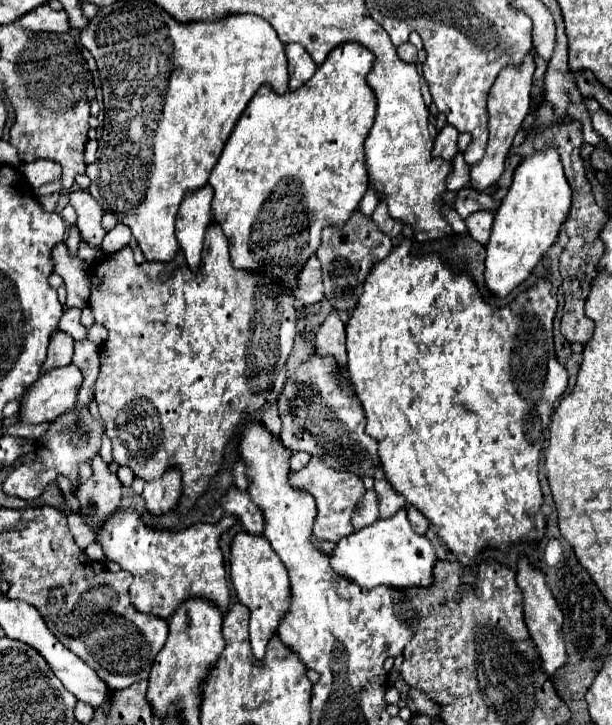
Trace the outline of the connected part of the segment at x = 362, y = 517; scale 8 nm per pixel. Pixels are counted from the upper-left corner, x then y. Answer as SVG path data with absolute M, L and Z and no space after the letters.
M366 491L366 495L358 501L356 511L352 515L352 527L354 531L358 531L376 519L378 519L378 495L376 491Z

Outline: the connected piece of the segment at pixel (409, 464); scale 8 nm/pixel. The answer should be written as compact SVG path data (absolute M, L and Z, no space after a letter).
M400 243L392 249L392 253L384 259L372 265L366 281L364 281L364 293L358 299L358 305L354 307L348 323L346 323L346 349L348 349L348 377L354 385L354 393L360 399L364 413L366 413L366 433L374 437L380 445L380 461L386 479L390 485L406 499L408 505L414 505L420 509L436 527L438 535L444 539L448 549L456 555L456 559L464 567L474 567L476 555L480 549L492 545L506 549L510 543L532 537L536 541L542 539L546 521L538 513L542 505L542 489L538 481L538 463L540 453L544 447L544 433L550 425L554 403L562 397L562 393L568 387L568 375L566 369L556 361L554 355L554 341L552 341L552 321L556 313L556 299L552 295L552 283L548 279L538 279L534 287L522 293L522 299L514 299L504 309L494 309L482 293L478 291L472 277L462 269L452 269L440 253L428 253L428 255L412 255L410 243Z

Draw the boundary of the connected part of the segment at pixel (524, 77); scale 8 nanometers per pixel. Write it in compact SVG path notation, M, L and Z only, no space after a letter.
M526 55L520 65L506 65L498 73L498 77L496 77L492 89L490 89L490 97L488 97L488 113L490 113L488 149L486 149L484 159L478 165L470 167L472 187L478 189L478 191L492 187L504 171L504 159L506 159L506 155L512 147L512 139L518 133L518 129L522 127L522 121L524 121L524 117L528 115L528 109L530 109L530 91L532 91L532 85L534 85L534 69L536 69L534 57Z

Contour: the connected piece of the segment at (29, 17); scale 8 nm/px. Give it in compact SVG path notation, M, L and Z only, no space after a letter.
M40 5L28 11L24 17L18 19L18 23L28 31L68 31L68 15L64 11L54 11L48 5Z

